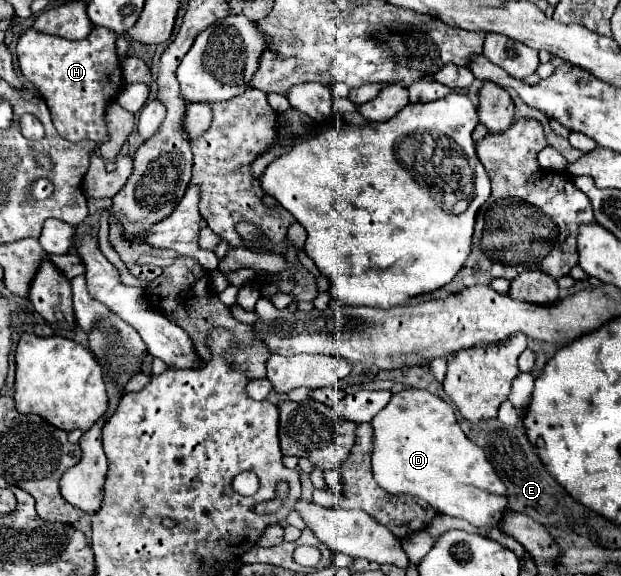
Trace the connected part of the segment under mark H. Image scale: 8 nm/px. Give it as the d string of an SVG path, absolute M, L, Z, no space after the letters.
M94 26L92 32L84 40L66 40L60 36L52 36L52 34L44 34L34 28L28 28L18 40L16 54L18 54L18 66L24 74L24 78L38 88L44 102L48 104L48 108L52 112L52 122L54 122L58 134L70 142L90 138L90 140L102 144L108 136L108 128L106 128L106 120L104 120L106 108L124 90L124 76L122 76L122 68L120 68L118 56L116 56L116 34L102 26Z

